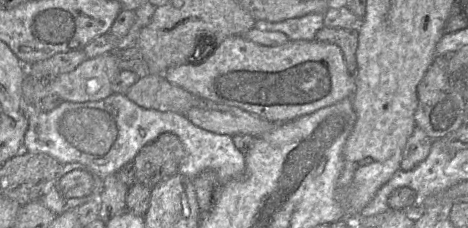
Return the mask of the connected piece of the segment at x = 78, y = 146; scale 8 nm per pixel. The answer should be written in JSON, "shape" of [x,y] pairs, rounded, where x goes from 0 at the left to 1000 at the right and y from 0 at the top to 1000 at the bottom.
{"shape":[[[239,408],[229,430],[203,447],[158,452],[135,443],[105,491],[92,491],[85,474],[75,474],[75,487],[64,496],[60,531],[47,662],[103,675],[132,724],[143,715],[177,719],[203,754],[218,794],[224,776],[248,763],[267,719],[284,711],[303,645],[331,623],[346,583],[355,579],[374,588],[395,654],[397,680],[382,715],[387,759],[412,768],[432,741],[434,750],[455,750],[462,763],[468,816],[489,789],[513,781],[524,754],[524,684],[502,645],[496,596],[462,588],[425,561],[391,500],[303,474],[276,439],[267,412]]]}

